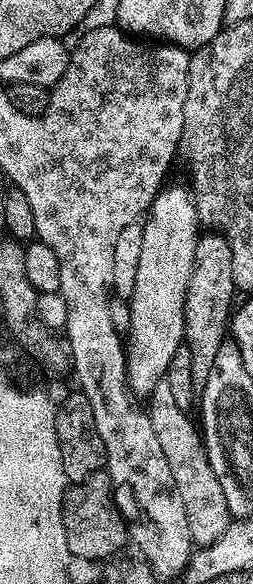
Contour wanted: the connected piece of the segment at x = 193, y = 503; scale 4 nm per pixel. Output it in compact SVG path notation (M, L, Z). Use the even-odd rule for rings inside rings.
M165 379L158 382L147 398L147 411L151 426L159 438L159 446L163 446L167 466L171 466L175 486L179 486L179 494L183 497L183 510L187 510L187 526L191 526L194 545L204 546L215 542L229 528L231 517L227 498L223 498L223 486L219 486L219 478L215 478L215 470L211 470L211 462L205 453L205 442L198 425L189 421L189 412L179 410L171 386L167 386Z

